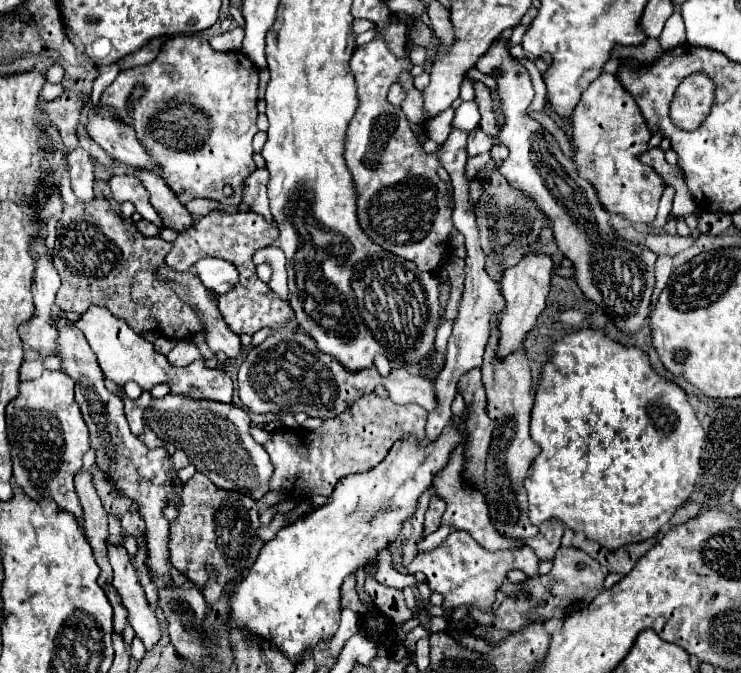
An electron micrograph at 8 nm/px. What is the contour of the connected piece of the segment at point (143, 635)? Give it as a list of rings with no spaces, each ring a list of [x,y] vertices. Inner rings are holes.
[[[108,546],[108,558],[114,568],[114,588],[122,596],[122,604],[128,608],[128,620],[136,636],[144,642],[146,650],[152,650],[160,642],[160,624],[150,608],[136,570],[128,558],[124,546]]]

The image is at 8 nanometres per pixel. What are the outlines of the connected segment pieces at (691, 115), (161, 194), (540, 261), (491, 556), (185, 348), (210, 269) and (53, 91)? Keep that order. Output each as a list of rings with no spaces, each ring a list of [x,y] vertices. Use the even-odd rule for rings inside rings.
[[[694,72],[692,76],[686,76],[678,86],[676,96],[670,104],[670,120],[678,128],[690,132],[706,120],[712,104],[714,80],[710,80],[710,76],[704,76],[702,72]]]
[[[140,170],[140,172],[136,172],[136,178],[140,178],[140,182],[150,192],[150,204],[156,208],[156,212],[162,218],[166,228],[184,232],[184,228],[192,226],[192,222],[194,222],[192,214],[186,210],[184,204],[180,204],[178,196],[172,192],[172,188],[168,188],[168,184],[156,172]]]
[[[528,252],[516,266],[504,270],[504,276],[500,280],[500,292],[506,298],[506,308],[500,320],[498,356],[506,356],[522,348],[526,334],[532,330],[538,314],[544,310],[544,300],[550,292],[552,270],[554,270],[554,262],[546,252]]]
[[[452,532],[442,546],[438,546],[432,552],[418,554],[406,570],[409,574],[422,572],[428,578],[428,586],[432,592],[438,592],[444,596],[442,608],[456,610],[460,606],[466,606],[468,610],[482,610],[492,612],[492,606],[496,602],[496,594],[510,570],[522,570],[526,576],[538,576],[540,558],[532,552],[532,548],[516,548],[516,550],[498,550],[490,552],[484,550],[478,542],[472,540],[468,532]]]
[[[178,342],[174,346],[174,350],[166,358],[170,358],[172,366],[188,366],[194,360],[200,360],[202,354],[200,354],[200,350],[192,342],[190,344],[188,342]]]
[[[202,258],[194,264],[194,268],[196,268],[196,276],[202,280],[202,284],[206,288],[214,290],[216,294],[224,294],[224,292],[232,290],[238,280],[236,266],[226,260],[220,260],[220,258]]]
[[[46,82],[44,88],[42,88],[42,98],[44,100],[56,100],[56,98],[62,96],[62,92],[64,92],[62,84],[50,84],[50,82]]]

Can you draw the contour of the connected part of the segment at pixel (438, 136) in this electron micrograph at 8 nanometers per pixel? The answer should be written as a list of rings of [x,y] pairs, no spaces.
[[[449,107],[434,118],[430,119],[427,123],[429,138],[435,141],[438,145],[442,145],[452,130],[453,118],[454,109]]]

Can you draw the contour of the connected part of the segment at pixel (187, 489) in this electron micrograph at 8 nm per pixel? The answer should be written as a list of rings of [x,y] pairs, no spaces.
[[[196,472],[184,484],[178,510],[180,516],[170,522],[172,566],[198,588],[208,582],[208,566],[216,570],[218,582],[242,580],[250,546],[256,542],[256,530],[260,528],[256,502],[238,492],[220,490],[202,472]]]

